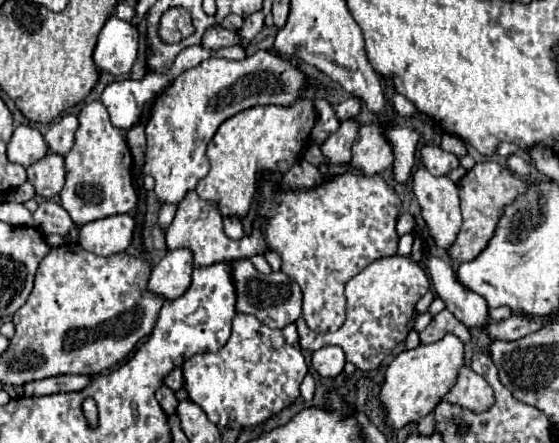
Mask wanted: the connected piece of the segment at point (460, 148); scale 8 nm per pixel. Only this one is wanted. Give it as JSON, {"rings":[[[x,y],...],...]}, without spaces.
{"rings":[[[448,133],[442,135],[440,147],[442,147],[446,152],[454,153],[459,158],[468,153],[466,143],[464,143],[460,137],[456,137],[456,135],[448,135]]]}

